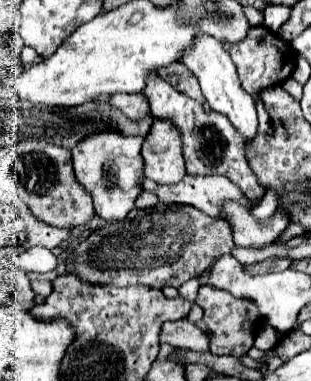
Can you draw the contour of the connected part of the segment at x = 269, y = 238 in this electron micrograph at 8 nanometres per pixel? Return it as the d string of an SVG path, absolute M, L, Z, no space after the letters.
M230 202L226 204L224 214L232 226L236 246L244 248L262 248L271 245L288 226L288 216L282 210L276 210L266 220L254 220L248 208Z

